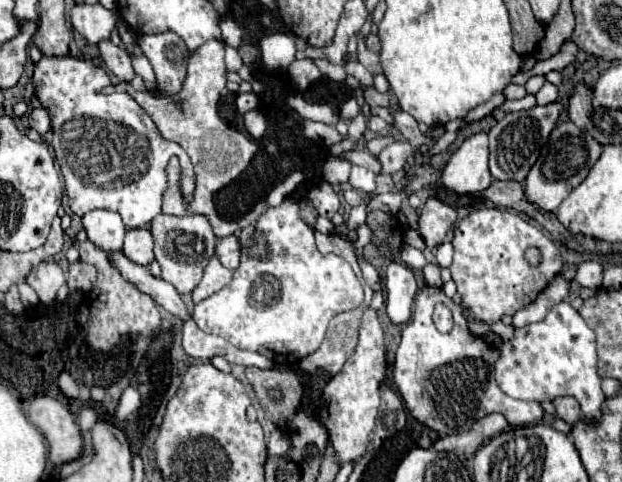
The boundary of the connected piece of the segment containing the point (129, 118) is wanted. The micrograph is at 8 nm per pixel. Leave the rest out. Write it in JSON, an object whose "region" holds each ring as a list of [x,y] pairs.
{"region":[[[43,55],[35,63],[31,83],[35,87],[37,99],[51,115],[53,149],[55,149],[55,157],[61,167],[61,173],[65,177],[65,187],[67,187],[69,205],[73,213],[81,217],[91,209],[107,209],[107,211],[119,213],[127,227],[149,225],[155,219],[155,215],[161,213],[161,197],[167,187],[165,165],[171,159],[171,155],[177,155],[185,165],[189,161],[189,155],[185,153],[185,149],[175,141],[163,139],[153,119],[141,109],[141,105],[131,95],[127,93],[101,95],[99,91],[111,85],[111,77],[91,59],[73,57],[73,55],[65,55],[65,57]]]}

